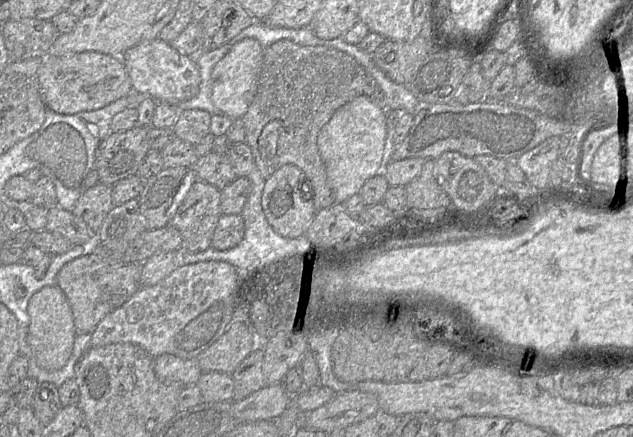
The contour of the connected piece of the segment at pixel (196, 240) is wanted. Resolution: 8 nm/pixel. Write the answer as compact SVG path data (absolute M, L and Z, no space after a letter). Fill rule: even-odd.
M197 180L191 186L175 215L169 221L167 226L177 229L181 234L183 251L197 253L211 246L214 230L219 217L222 215L220 209L220 191L211 184Z

